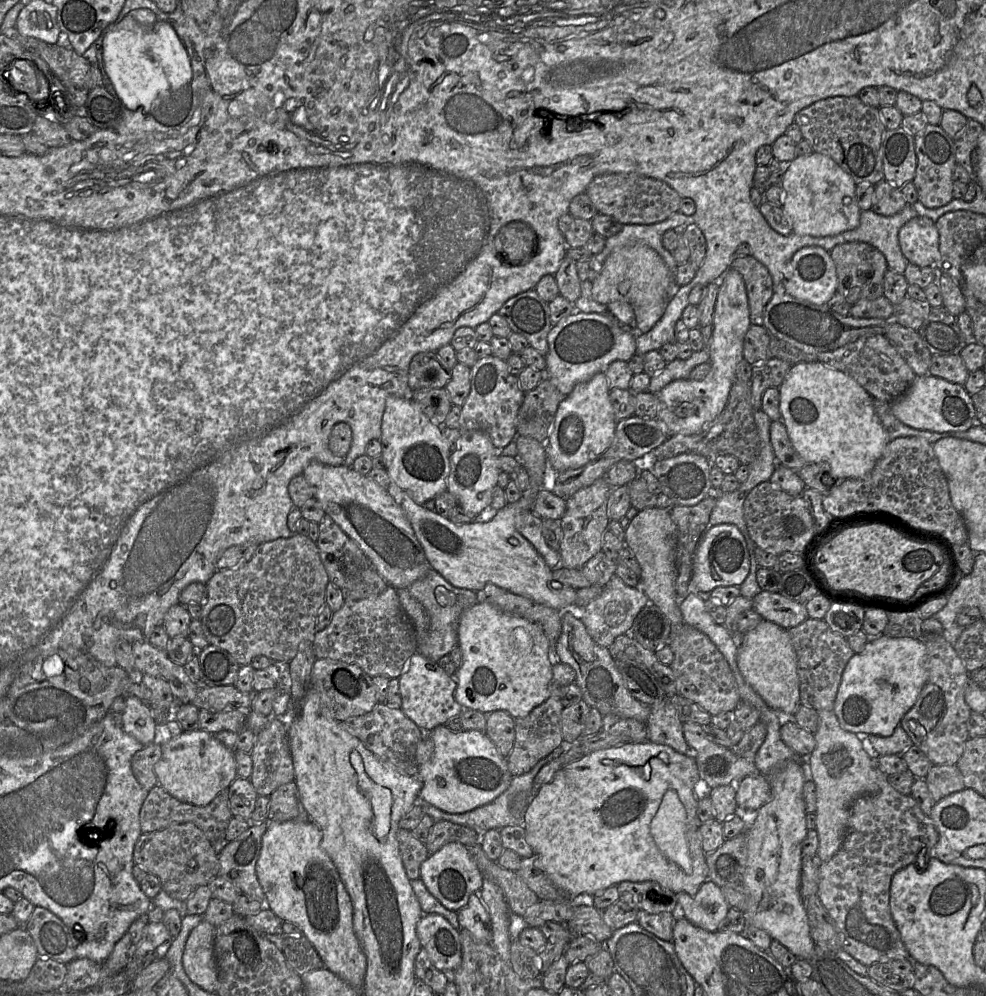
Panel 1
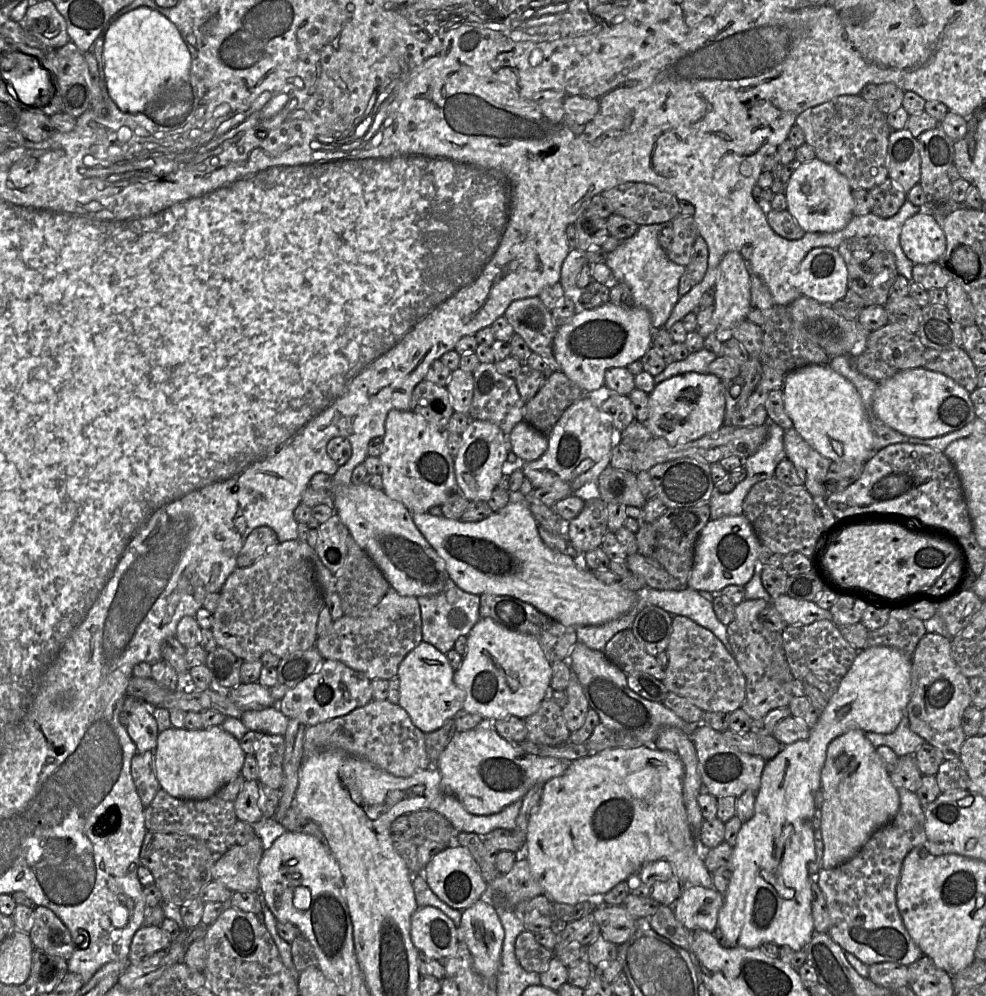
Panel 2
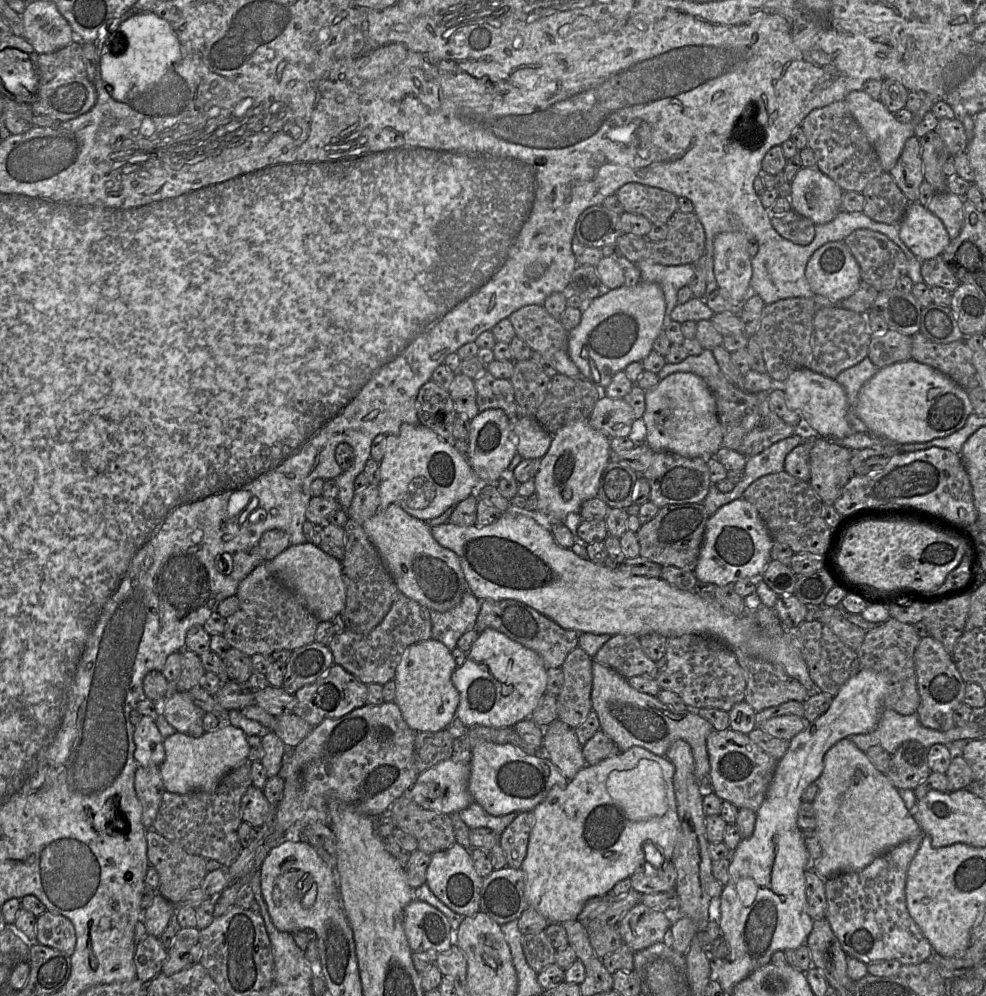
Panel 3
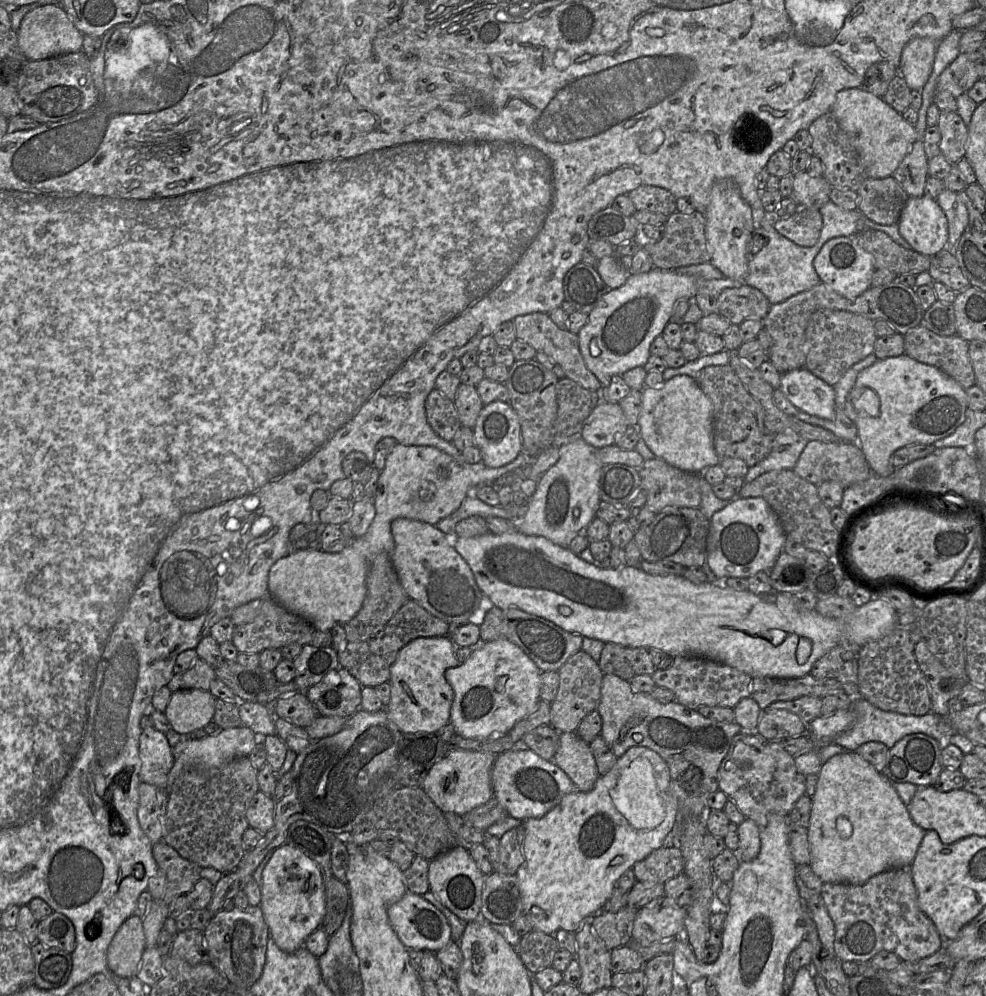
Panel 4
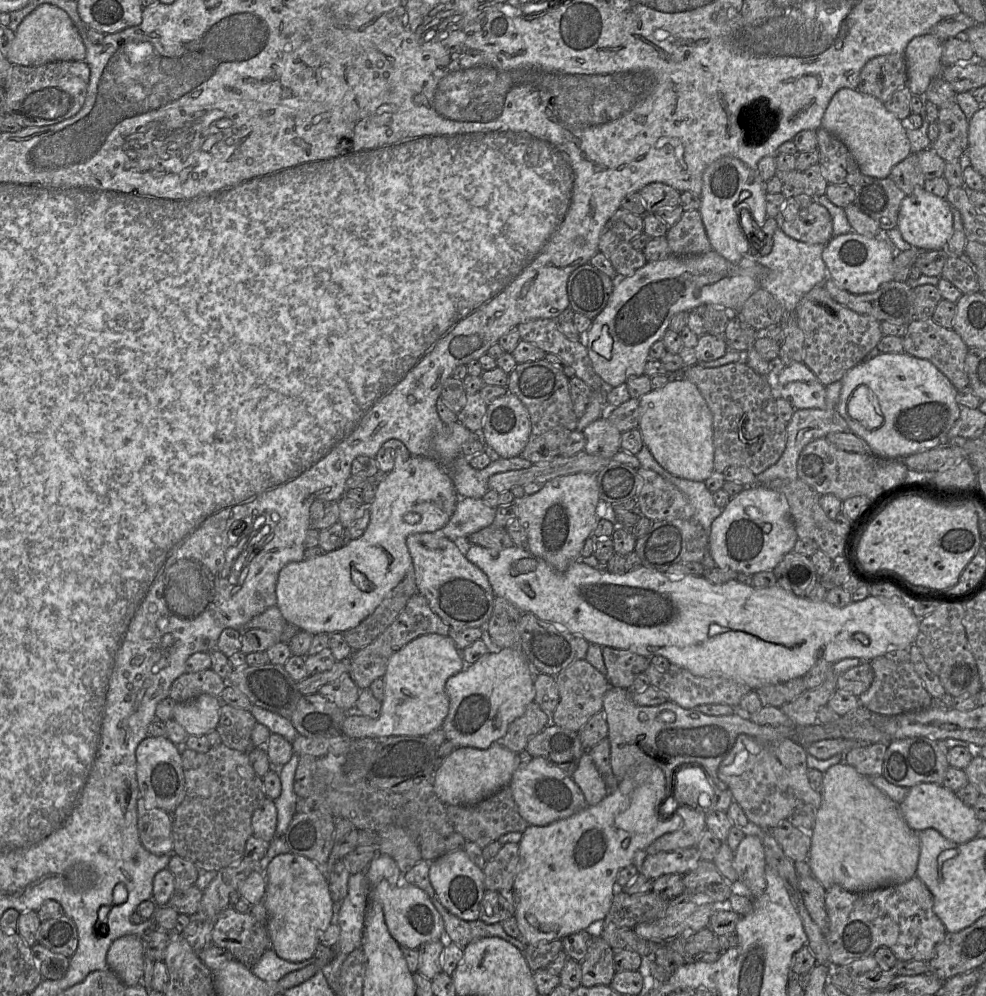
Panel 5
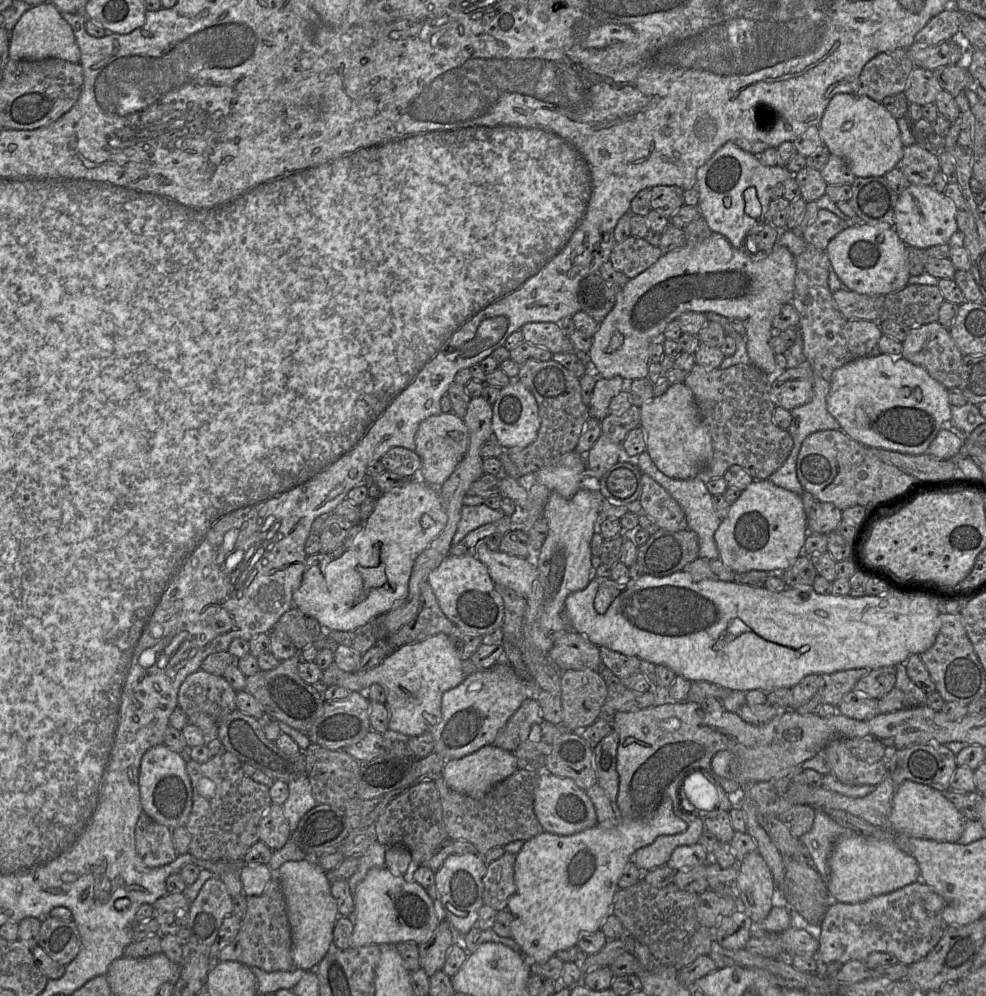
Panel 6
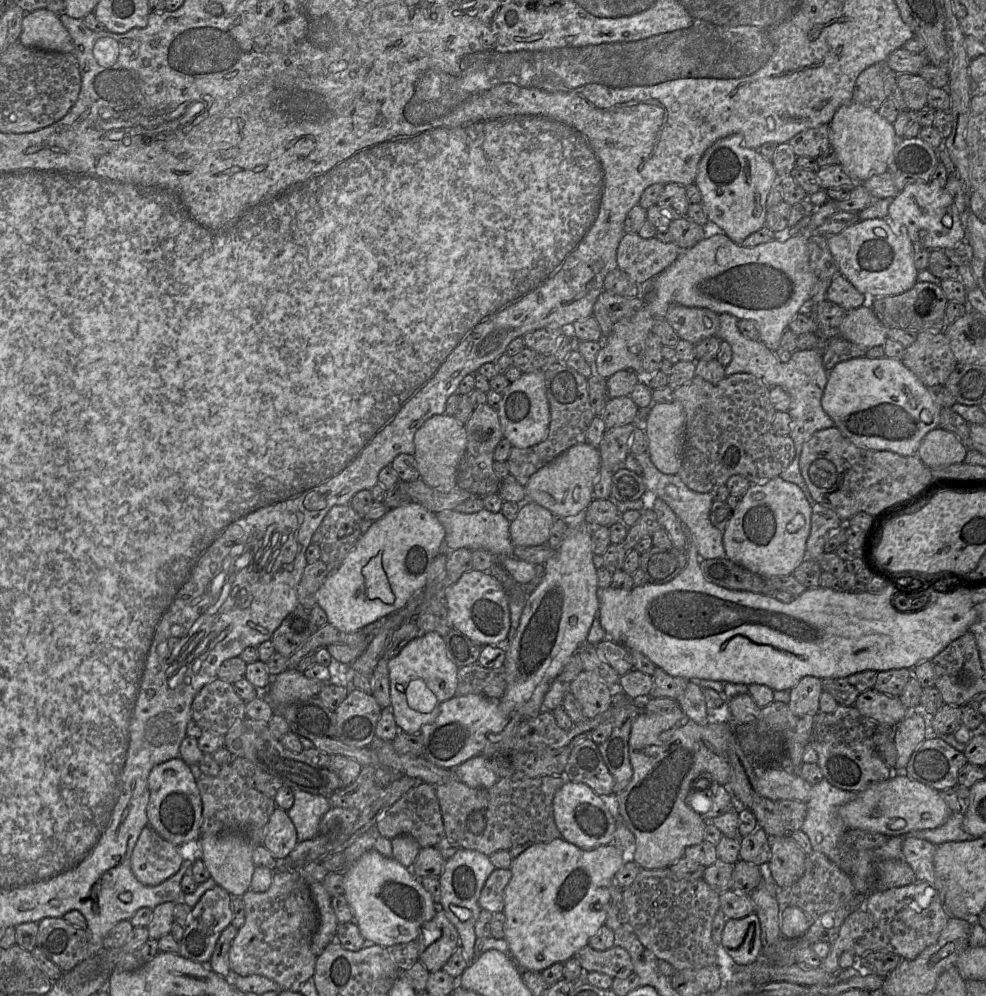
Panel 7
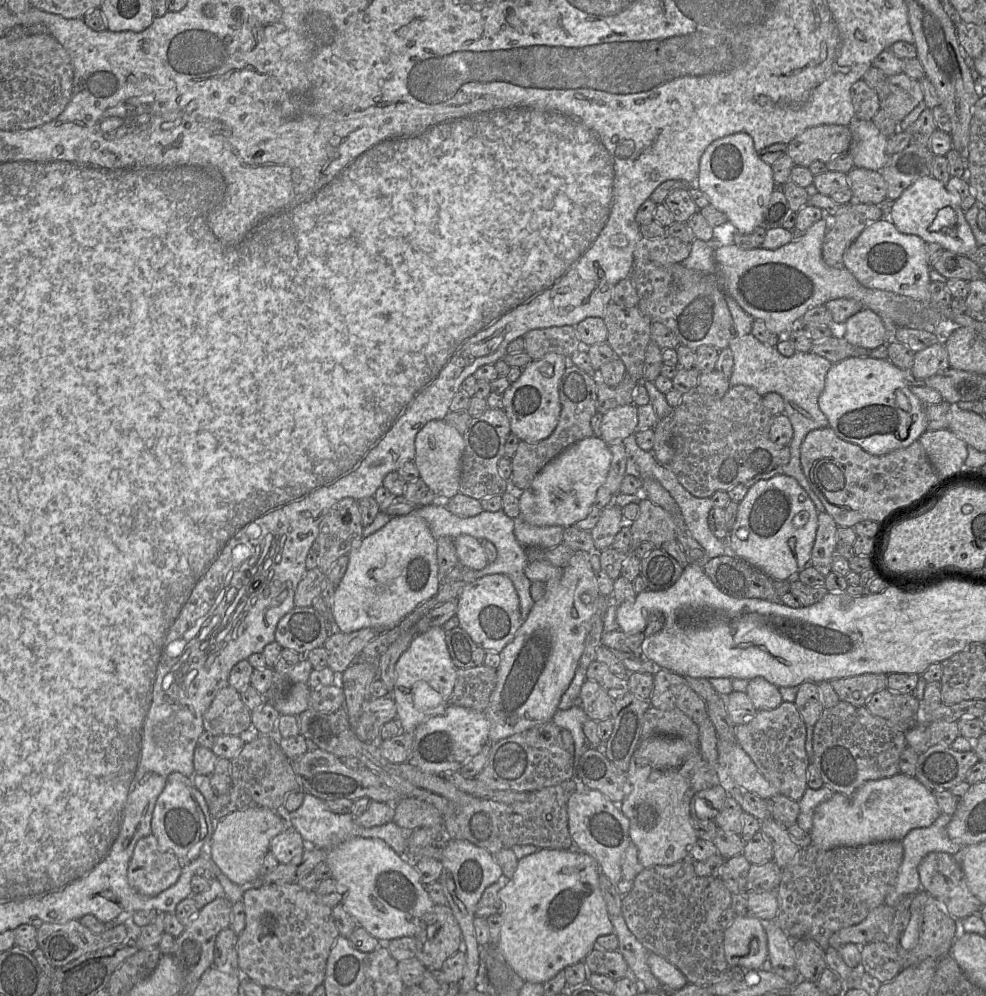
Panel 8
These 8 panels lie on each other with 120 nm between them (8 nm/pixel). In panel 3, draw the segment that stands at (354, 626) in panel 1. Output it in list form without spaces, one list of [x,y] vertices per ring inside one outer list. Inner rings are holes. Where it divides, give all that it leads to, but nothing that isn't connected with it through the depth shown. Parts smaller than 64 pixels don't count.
[[[399,591],[387,615],[369,633],[357,634],[349,630],[344,630],[341,633],[335,633],[327,646],[333,654],[334,663],[344,667],[360,681],[365,684],[378,683],[384,685],[389,680],[394,679],[396,667],[405,650],[414,643],[431,638],[431,631],[430,609]]]

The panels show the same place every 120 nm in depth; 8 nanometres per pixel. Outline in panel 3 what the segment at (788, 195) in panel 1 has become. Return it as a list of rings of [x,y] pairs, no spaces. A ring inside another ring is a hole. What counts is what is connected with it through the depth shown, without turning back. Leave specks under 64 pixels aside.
[[[802,167],[791,181],[792,210],[815,225],[825,224],[841,210],[842,189],[818,167]]]

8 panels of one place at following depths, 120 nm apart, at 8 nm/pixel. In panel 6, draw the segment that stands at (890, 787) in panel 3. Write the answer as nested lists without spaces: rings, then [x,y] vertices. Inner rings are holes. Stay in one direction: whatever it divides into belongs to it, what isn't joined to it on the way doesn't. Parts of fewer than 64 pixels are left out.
[[[857,833],[840,837],[832,850],[830,875],[826,888],[832,901],[864,902],[872,897],[891,893],[920,878],[916,859],[891,841],[865,837]]]

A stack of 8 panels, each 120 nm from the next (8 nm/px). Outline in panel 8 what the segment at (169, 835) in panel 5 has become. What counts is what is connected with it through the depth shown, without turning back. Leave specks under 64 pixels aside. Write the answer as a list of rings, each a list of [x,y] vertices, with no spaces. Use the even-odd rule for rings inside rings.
[[[150,833],[138,840],[128,867],[130,886],[145,896],[156,896],[178,880],[183,864]]]

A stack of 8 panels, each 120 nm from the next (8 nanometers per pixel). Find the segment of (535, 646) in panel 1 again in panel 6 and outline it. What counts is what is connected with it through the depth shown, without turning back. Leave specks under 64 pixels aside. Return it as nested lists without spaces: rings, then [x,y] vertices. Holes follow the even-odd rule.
[[[504,660],[490,669],[480,670],[466,677],[457,687],[446,691],[442,696],[441,721],[428,730],[434,739],[433,752],[437,753],[444,761],[449,761],[472,754],[486,745],[493,745],[510,717],[522,703],[529,698],[536,699],[537,691],[541,690],[537,687],[532,679],[527,683],[524,682]]]

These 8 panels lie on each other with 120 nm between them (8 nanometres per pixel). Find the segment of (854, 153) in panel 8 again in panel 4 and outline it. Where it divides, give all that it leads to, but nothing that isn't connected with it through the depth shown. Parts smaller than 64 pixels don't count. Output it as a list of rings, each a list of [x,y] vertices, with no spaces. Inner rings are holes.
[[[860,87],[839,91],[830,112],[840,127],[854,139],[867,178],[892,176],[917,140],[914,125],[905,121],[882,97],[874,96]]]

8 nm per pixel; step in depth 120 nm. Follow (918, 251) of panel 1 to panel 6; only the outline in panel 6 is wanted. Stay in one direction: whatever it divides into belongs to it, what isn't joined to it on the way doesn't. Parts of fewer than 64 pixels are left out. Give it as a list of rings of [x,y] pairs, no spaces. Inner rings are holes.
[[[910,184],[898,195],[894,207],[894,229],[909,247],[927,249],[947,244],[951,236],[958,231],[955,205],[943,192],[937,192],[929,185]]]

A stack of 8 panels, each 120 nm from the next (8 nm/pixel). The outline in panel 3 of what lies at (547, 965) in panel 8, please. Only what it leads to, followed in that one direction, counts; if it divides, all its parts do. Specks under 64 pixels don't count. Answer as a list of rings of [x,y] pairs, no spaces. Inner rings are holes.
[[[633,746],[599,764],[586,765],[565,788],[554,786],[532,811],[533,825],[521,865],[528,906],[550,923],[577,920],[590,898],[609,894],[617,882],[630,878],[645,863],[645,846],[656,847],[664,860],[671,860],[679,831],[674,773],[667,757]]]

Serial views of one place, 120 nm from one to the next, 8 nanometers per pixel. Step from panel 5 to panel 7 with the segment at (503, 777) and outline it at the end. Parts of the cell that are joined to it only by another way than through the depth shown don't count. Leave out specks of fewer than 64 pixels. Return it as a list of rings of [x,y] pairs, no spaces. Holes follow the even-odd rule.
[[[482,754],[463,762],[453,770],[456,779],[471,788],[489,788],[494,785],[499,776],[493,769],[491,758]]]

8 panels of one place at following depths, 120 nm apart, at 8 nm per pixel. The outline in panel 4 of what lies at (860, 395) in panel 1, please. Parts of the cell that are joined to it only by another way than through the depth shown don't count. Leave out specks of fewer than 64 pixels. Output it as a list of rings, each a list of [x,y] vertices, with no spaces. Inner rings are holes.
[[[805,367],[781,374],[779,389],[799,411],[834,421],[834,388]]]

